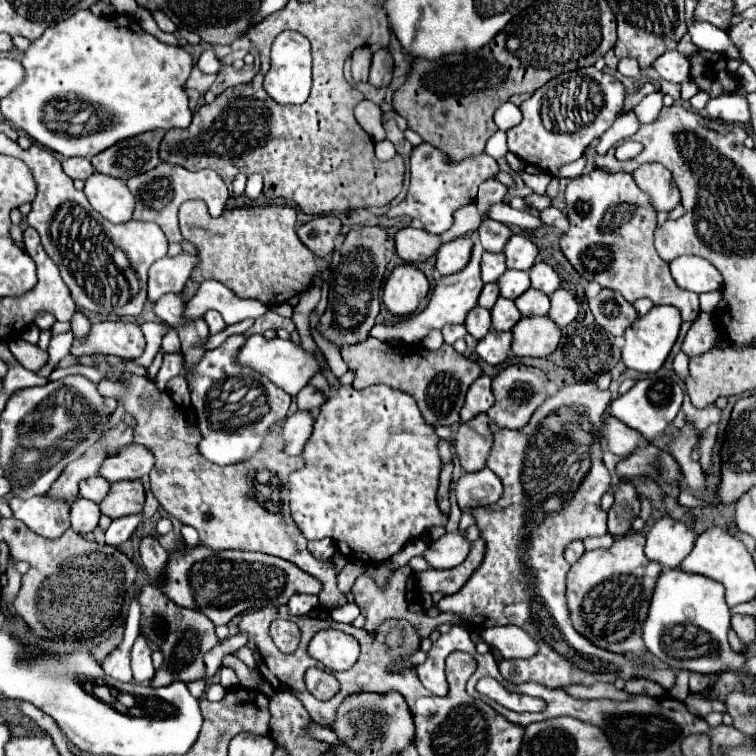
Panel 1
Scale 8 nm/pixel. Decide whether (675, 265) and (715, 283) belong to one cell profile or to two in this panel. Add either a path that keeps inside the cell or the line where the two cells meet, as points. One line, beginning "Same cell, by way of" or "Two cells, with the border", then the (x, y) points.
Same cell, by way of (695, 273)

